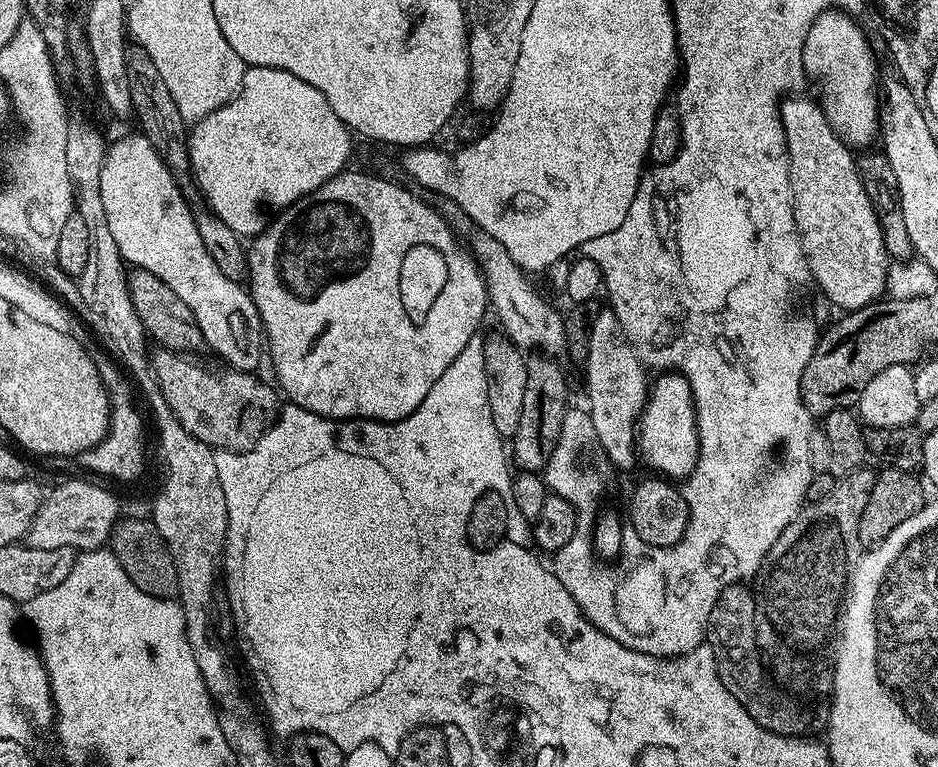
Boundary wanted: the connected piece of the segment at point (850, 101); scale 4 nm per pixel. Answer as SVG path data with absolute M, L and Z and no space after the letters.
M829 10L822 13L822 15L817 18L817 20L814 22L814 26L810 28L810 34L806 36L806 42L804 43L804 53L802 54L802 62L804 63L804 76L808 78L813 76L813 78L816 79L818 83L820 83L820 96L818 95L818 103L820 107L824 109L824 113L830 122L833 132L835 132L845 144L851 146L853 149L864 150L869 147L867 144L870 143L871 140L875 138L875 136L877 139L878 133L881 131L882 104L880 108L879 102L876 101L876 56L874 53L872 53L871 46L868 45L867 34L864 33L863 30L860 29L850 17L848 17L848 15L849 13L844 10Z

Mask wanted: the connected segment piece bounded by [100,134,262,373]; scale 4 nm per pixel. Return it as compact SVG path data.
M142 134L124 136L107 145L104 154L104 165L100 171L100 193L102 194L102 210L106 214L106 226L110 226L110 234L114 237L114 246L118 246L120 257L125 265L132 268L150 270L186 306L190 306L190 314L194 314L194 322L198 322L198 330L202 330L205 345L213 348L229 369L238 372L255 373L262 356L262 329L260 315L254 306L249 289L243 283L226 278L222 270L218 270L218 262L210 258L210 250L202 243L198 234L196 217L193 209L188 209L184 196L180 193L177 177L168 169L166 162L154 150L150 138Z

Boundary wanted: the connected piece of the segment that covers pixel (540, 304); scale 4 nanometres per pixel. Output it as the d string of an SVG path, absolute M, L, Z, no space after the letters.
M444 202L441 205L438 208L440 215L452 225L457 233L465 234L464 232L472 231L468 236L468 240L466 236L466 244L472 255L475 256L476 263L480 266L480 273L484 276L484 284L488 288L491 311L493 313L496 311L496 316L500 319L501 326L504 327L503 335L521 350L539 350L544 354L560 354L560 351L564 348L564 320L536 293L536 288L528 281L531 279L526 275L524 269L519 268L512 261L510 254L506 254L506 246L502 246L502 242L498 242L486 232L473 230L472 221L468 219L467 214L457 204Z

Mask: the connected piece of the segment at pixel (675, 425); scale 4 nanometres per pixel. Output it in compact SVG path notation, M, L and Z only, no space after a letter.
M668 370L657 376L660 377L656 381L654 379L651 381L648 397L642 405L638 421L638 456L656 471L653 473L680 482L691 474L700 445L700 439L696 433L696 411L692 401L692 391L688 380L675 370Z

